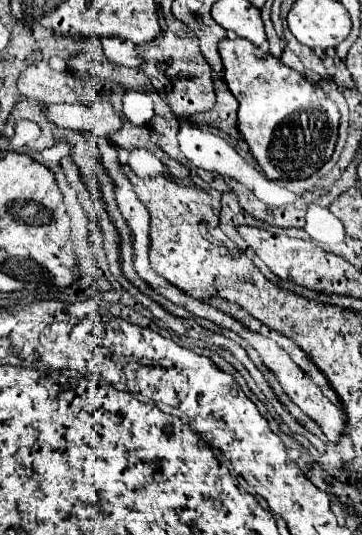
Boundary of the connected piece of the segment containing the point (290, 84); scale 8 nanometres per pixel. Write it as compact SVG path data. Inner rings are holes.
M225 38L219 44L219 52L225 66L225 82L231 88L233 96L239 100L239 132L247 140L257 164L263 168L263 174L269 180L299 180L315 174L333 154L339 130L339 108L333 100L325 96L319 84L307 80L305 74L285 66L279 58L263 54L259 46L245 38Z

